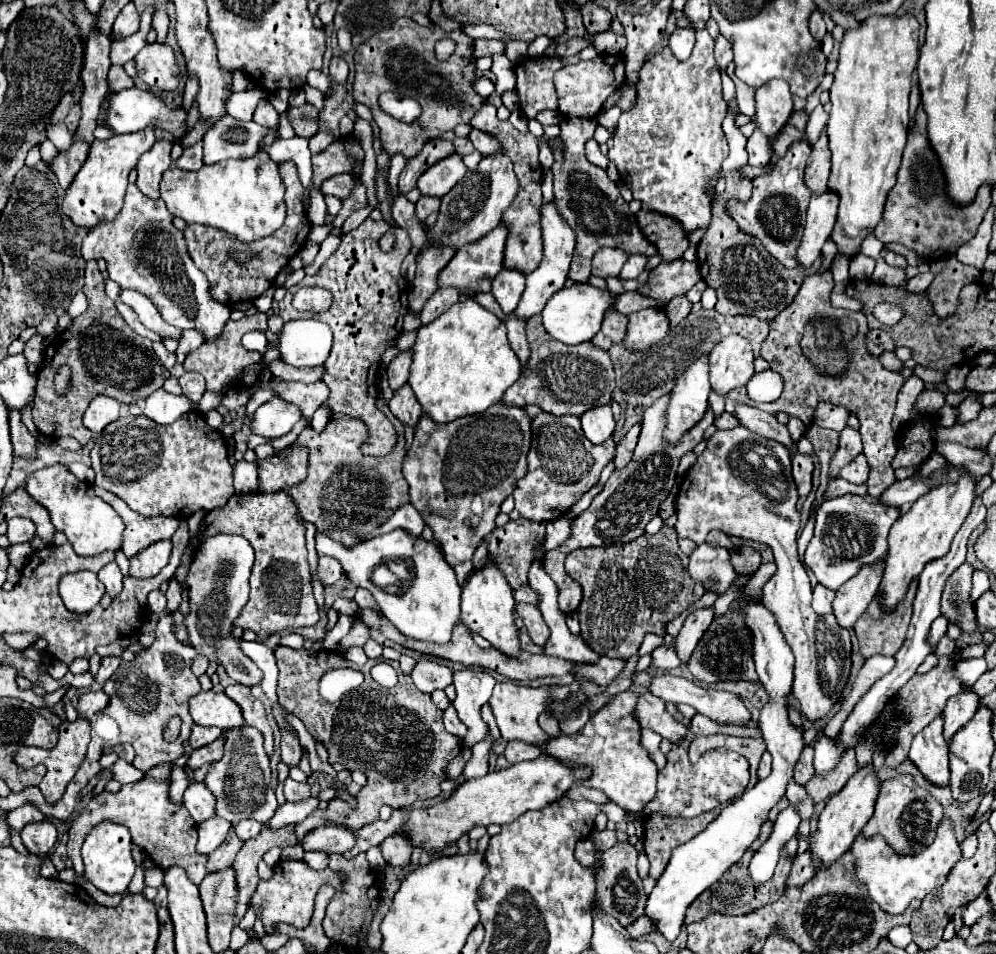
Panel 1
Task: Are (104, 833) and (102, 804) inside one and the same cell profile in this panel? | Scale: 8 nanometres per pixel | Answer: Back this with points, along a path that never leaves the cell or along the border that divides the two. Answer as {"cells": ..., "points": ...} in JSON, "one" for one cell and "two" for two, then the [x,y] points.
{"cells":"two","points":[[78,874],[83,872],[81,849],[85,837],[103,821],[115,822],[116,824],[126,826],[130,831],[133,843]]}

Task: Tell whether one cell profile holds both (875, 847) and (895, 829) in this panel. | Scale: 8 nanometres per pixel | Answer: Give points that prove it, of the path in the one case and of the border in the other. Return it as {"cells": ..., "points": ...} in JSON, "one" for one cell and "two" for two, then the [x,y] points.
{"cells":"two","points":[[861,835],[867,839],[880,835],[886,841],[886,844],[894,849],[894,852],[901,853],[901,855],[909,855]]}

